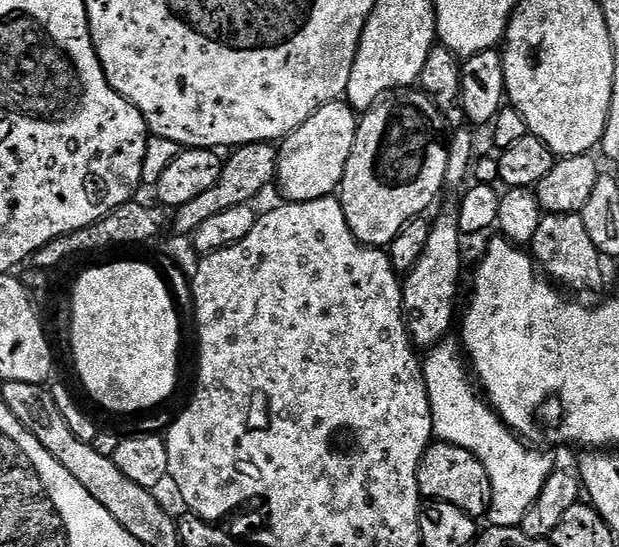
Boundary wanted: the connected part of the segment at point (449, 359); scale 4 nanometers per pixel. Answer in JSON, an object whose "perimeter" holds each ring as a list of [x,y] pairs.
{"perimeter":[[[451,339],[440,341],[426,354],[422,362],[425,387],[429,391],[429,407],[433,415],[435,437],[440,441],[453,443],[457,447],[465,447],[465,451],[477,455],[485,471],[489,471],[490,524],[497,529],[514,529],[522,526],[529,507],[533,507],[549,475],[557,468],[557,461],[547,454],[550,452],[532,447],[511,432],[509,426],[481,396],[476,382],[469,376],[464,358],[458,357],[458,353],[461,353],[460,346],[456,342],[455,345]]]}

